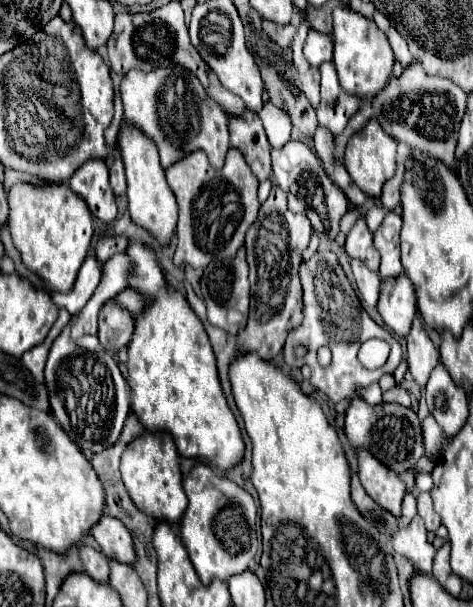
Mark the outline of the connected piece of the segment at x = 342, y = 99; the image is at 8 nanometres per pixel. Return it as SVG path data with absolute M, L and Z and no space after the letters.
M329 61L319 67L321 69L321 101L317 105L317 119L321 127L327 127L333 135L339 135L349 117L359 109L361 99L345 93L339 85L339 77L335 65Z

